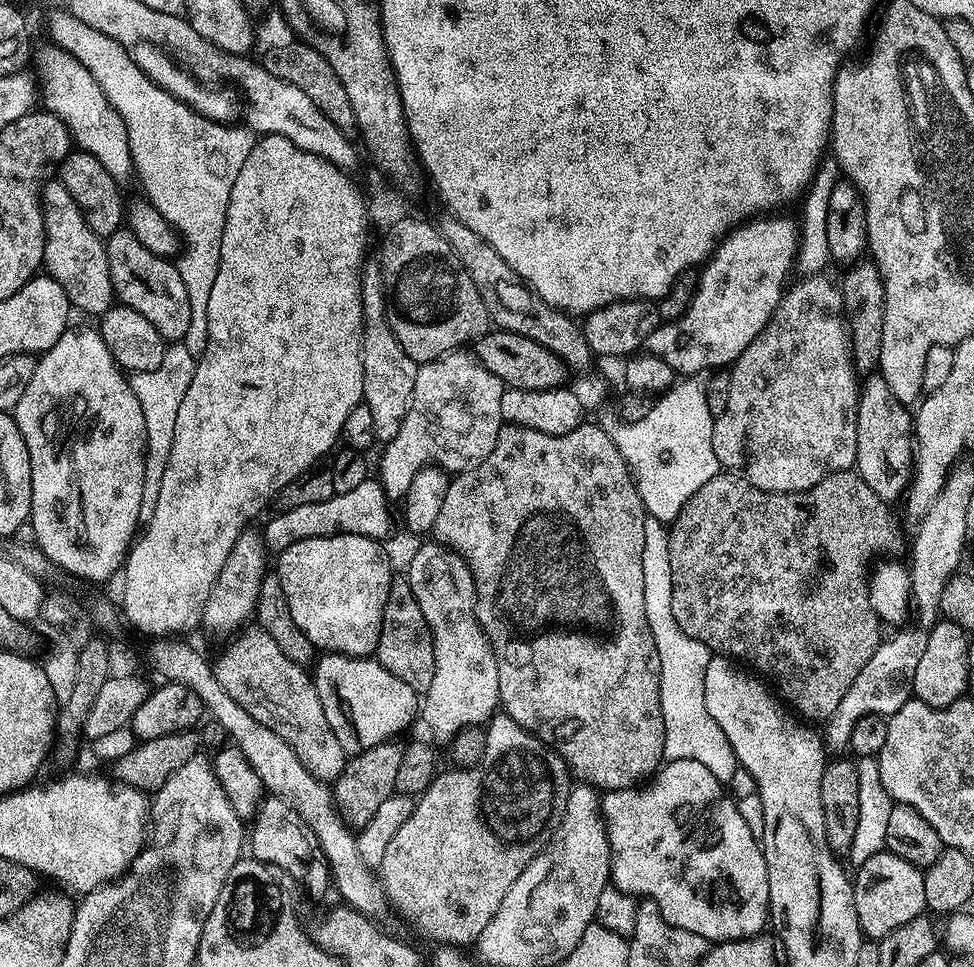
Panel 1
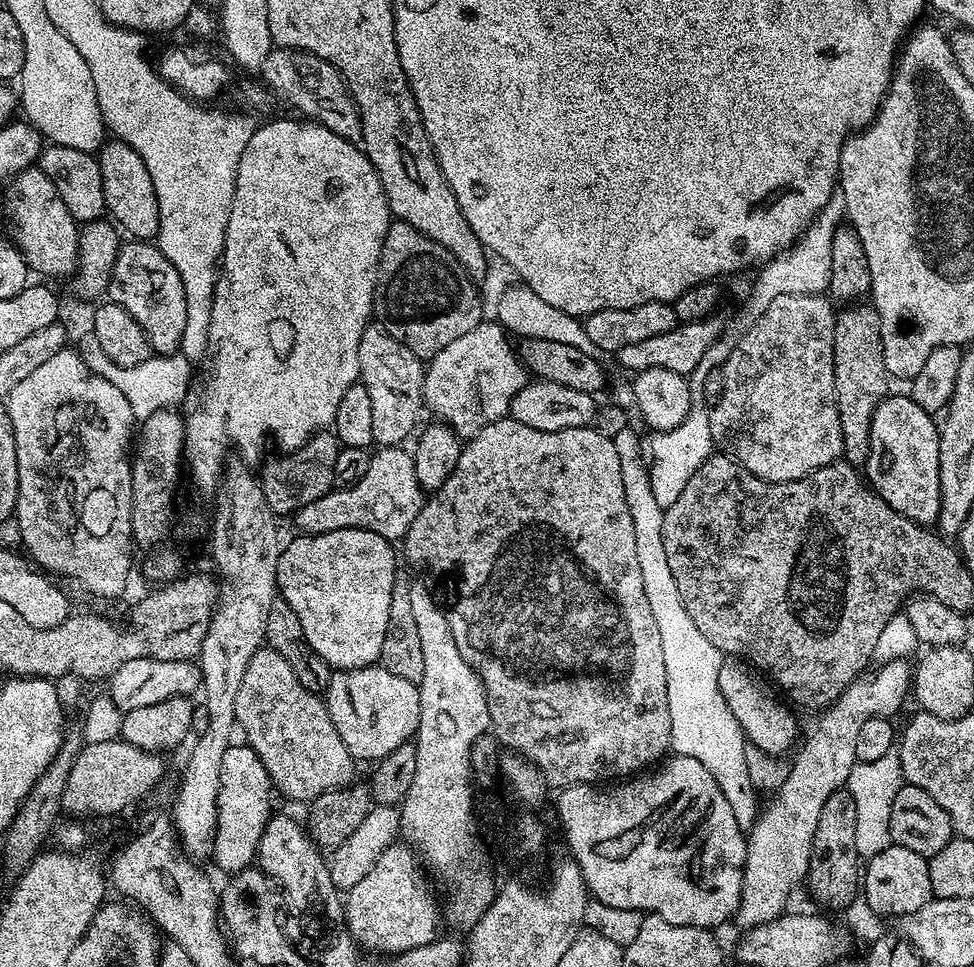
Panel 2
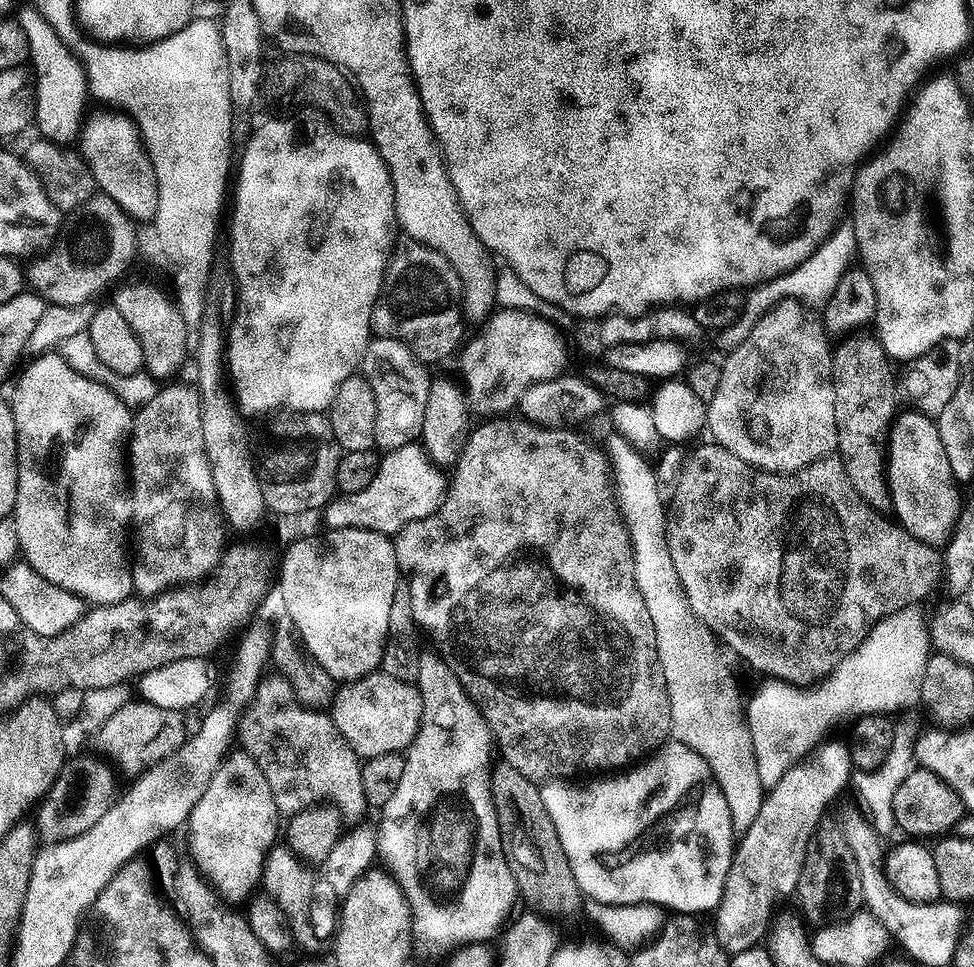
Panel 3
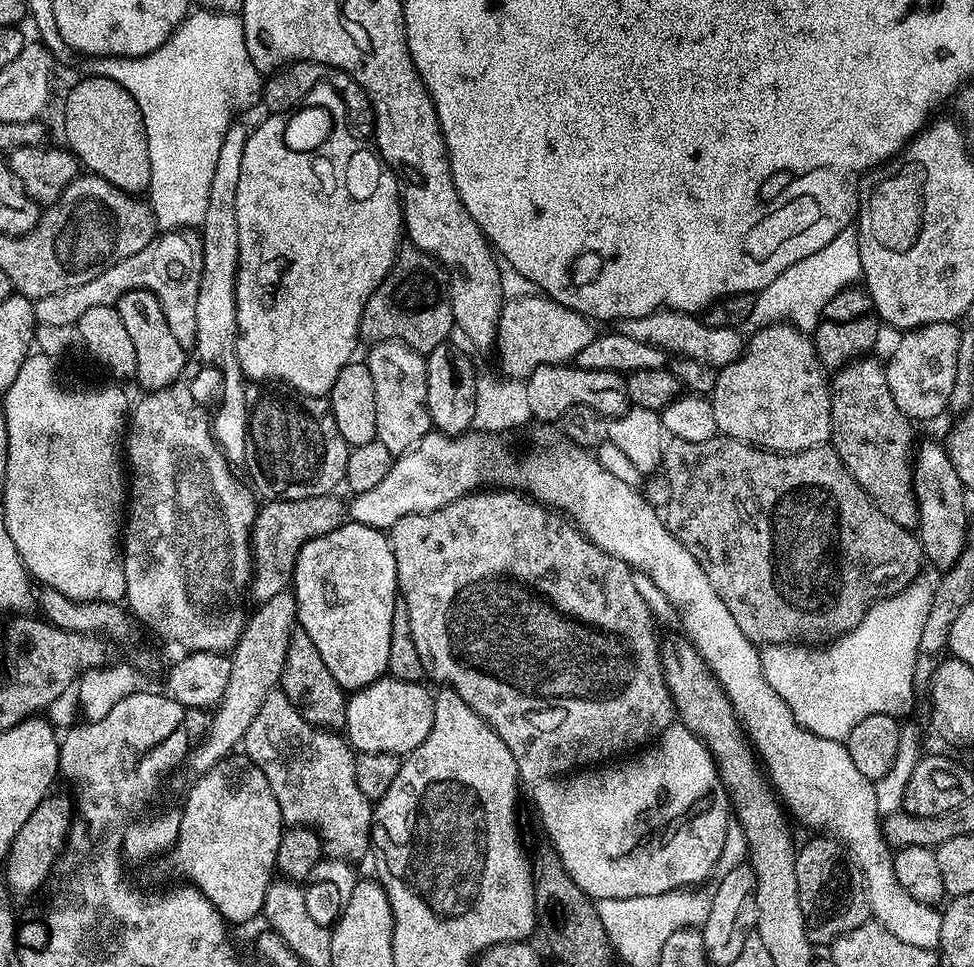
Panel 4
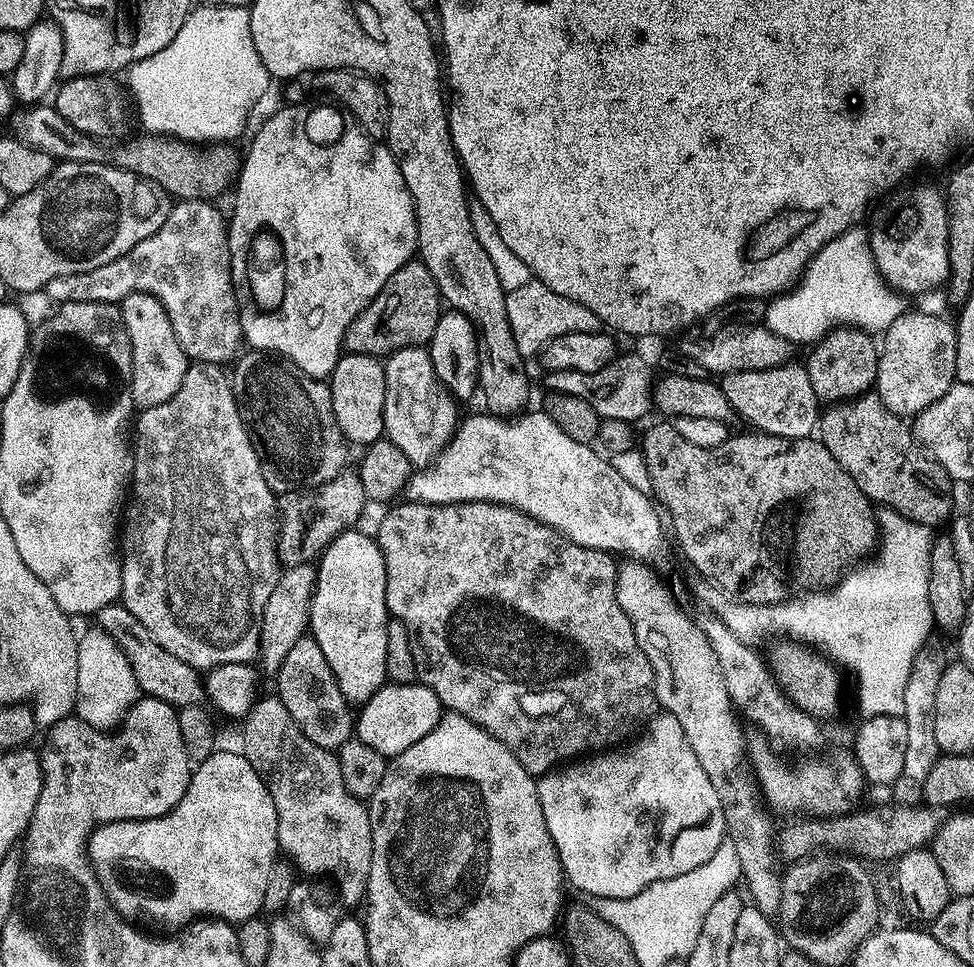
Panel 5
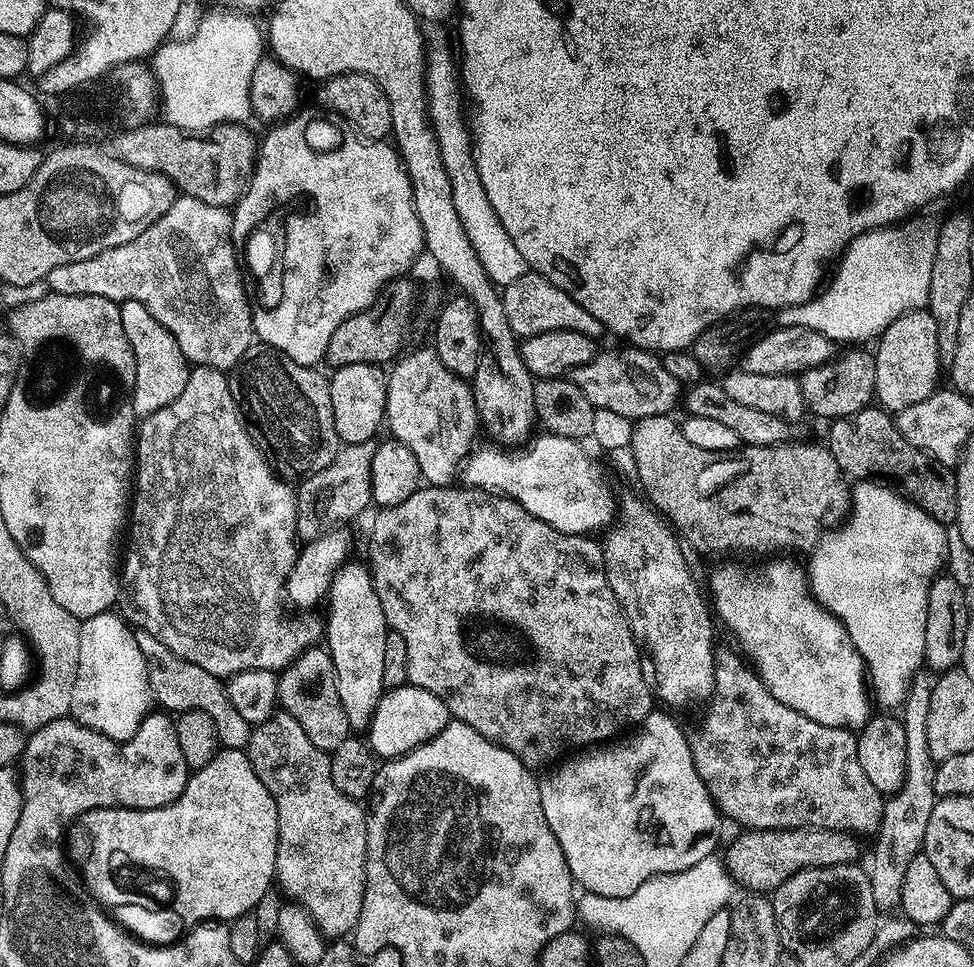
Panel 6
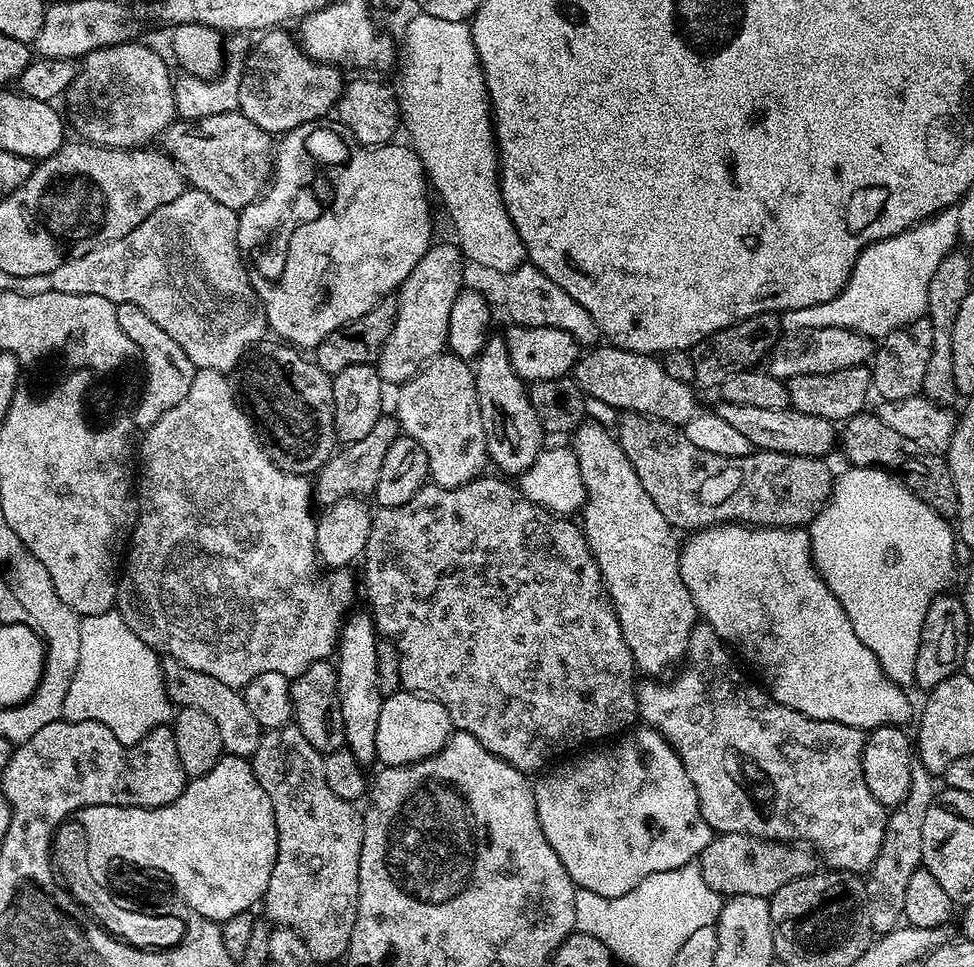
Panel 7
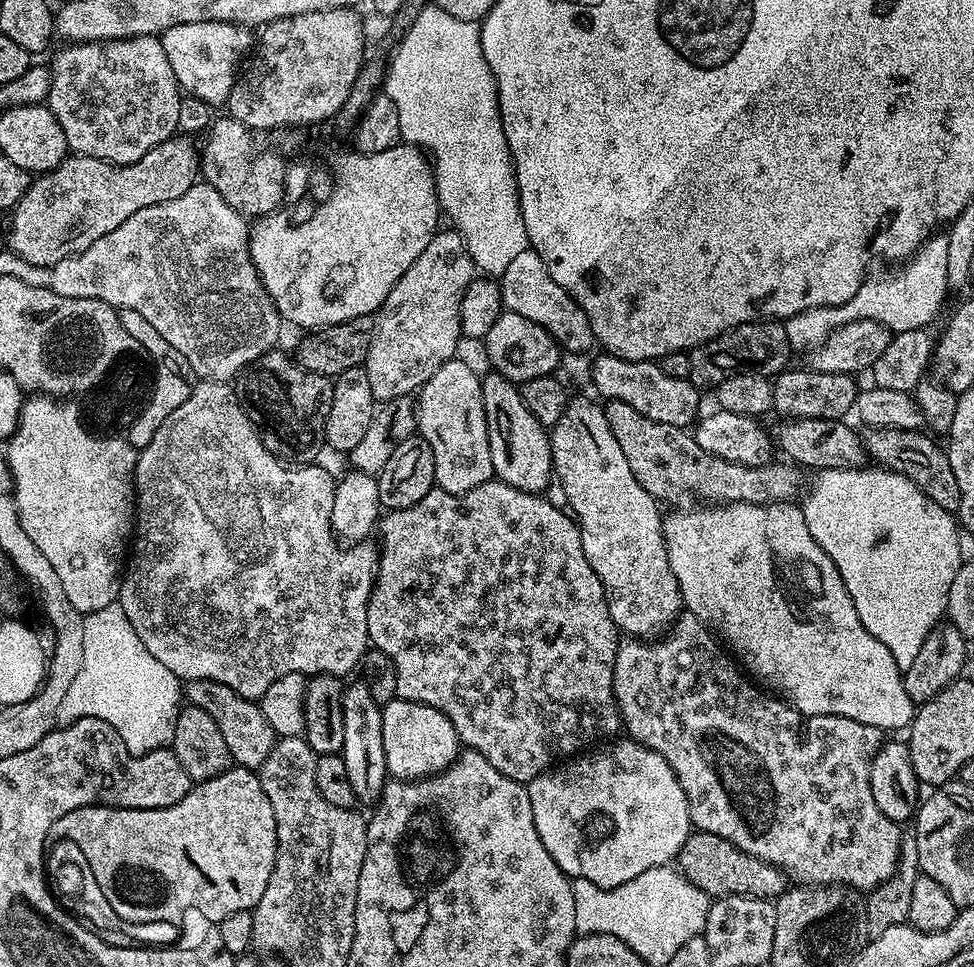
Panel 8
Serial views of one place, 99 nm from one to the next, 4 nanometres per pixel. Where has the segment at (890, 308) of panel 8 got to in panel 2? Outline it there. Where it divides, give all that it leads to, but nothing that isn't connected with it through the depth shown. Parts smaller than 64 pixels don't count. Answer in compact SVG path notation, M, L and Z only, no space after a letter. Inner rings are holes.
M833 194L828 199L826 206L816 216L816 221L805 230L804 235L796 241L792 247L787 248L774 259L769 260L767 264L759 269L756 276L756 282L752 286L748 297L744 300L744 305L736 312L736 317L721 331L720 337L715 340L702 354L702 362L698 362L704 372L710 374L723 369L724 363L730 358L734 346L762 318L763 312L770 307L770 302L782 294L824 294L828 292L828 283L830 282L830 258L832 257L832 243L836 237L837 228L845 223L846 213L844 210L844 197L839 194Z

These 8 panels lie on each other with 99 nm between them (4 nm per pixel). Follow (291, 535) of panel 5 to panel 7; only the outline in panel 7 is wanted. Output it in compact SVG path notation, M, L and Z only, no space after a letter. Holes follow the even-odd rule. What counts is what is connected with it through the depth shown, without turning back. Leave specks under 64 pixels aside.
M381 414L374 427L358 438L358 442L343 445L333 451L331 460L320 467L314 476L314 500L317 505L331 506L347 496L368 498L373 495L378 486L378 474L382 474L382 462L386 458L386 450L394 446L394 442L401 436L400 421L392 414Z

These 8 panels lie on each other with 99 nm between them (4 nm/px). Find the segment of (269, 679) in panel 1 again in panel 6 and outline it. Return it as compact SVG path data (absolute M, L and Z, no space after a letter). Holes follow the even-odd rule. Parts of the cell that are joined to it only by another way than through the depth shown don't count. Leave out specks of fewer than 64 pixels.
M277 711L264 724L255 725L246 751L250 762L254 766L254 774L258 774L258 778L262 778L262 786L266 786L266 790L270 790L270 794L274 798L274 806L278 806L278 846L276 847L275 879L278 884L281 884L279 887L288 896L289 894L292 895L289 897L293 901L304 905L325 937L344 938L349 934L355 933L356 923L362 914L362 898L366 890L366 838L368 837L366 826L368 825L368 817L365 809L360 809L362 807L361 801L351 800L349 796L342 794L342 790L338 790L338 786L334 786L331 755L318 750L318 746L314 746L314 742L310 742L310 738L306 738L306 733L302 730L302 726L298 726L298 722L294 722L294 718L290 718L290 714L286 711Z

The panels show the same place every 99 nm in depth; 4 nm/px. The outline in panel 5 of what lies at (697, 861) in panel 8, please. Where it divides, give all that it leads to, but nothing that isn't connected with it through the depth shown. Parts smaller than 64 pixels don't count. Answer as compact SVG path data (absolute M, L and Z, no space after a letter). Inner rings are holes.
M892 802L889 808L884 808L880 816L876 812L854 812L849 814L836 814L831 818L820 818L816 825L812 824L788 824L785 828L781 827L778 832L778 848L783 859L788 862L803 860L815 853L825 844L825 849L831 850L836 854L860 854L865 852L872 860L889 860L895 862L900 859L902 854L910 850L918 850L931 845L935 840L938 830L945 824L946 812L942 808L929 808L927 806L913 806Z

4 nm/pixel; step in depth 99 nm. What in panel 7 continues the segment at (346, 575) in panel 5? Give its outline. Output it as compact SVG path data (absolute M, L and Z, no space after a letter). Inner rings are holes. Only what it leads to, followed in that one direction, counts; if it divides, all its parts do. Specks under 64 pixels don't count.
M367 611L356 612L345 619L340 630L338 645L338 698L342 702L342 726L346 730L345 745L365 766L375 765L376 735L378 734L378 714L382 714L384 697L378 690L378 654L376 641L378 633L371 615Z

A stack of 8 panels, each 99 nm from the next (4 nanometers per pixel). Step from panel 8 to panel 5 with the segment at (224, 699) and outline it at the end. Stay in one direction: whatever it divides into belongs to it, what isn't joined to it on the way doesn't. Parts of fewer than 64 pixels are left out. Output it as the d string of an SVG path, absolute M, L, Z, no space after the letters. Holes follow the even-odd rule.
M117 602L103 608L98 614L98 620L99 631L109 636L120 647L122 654L126 654L144 696L153 696L155 700L166 702L177 710L201 703L205 697L201 673L186 662L174 658L174 654L162 650L162 646L158 646L158 642L154 642L154 638L146 634L142 622L138 622L138 618L134 618L134 614L130 614L123 603Z

